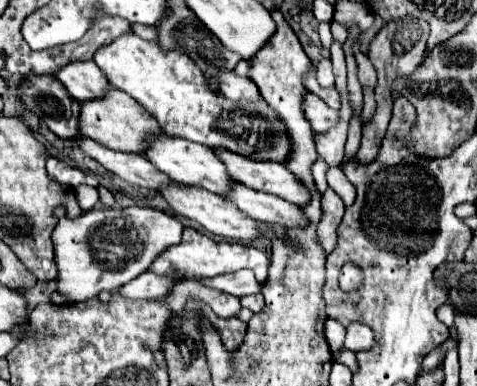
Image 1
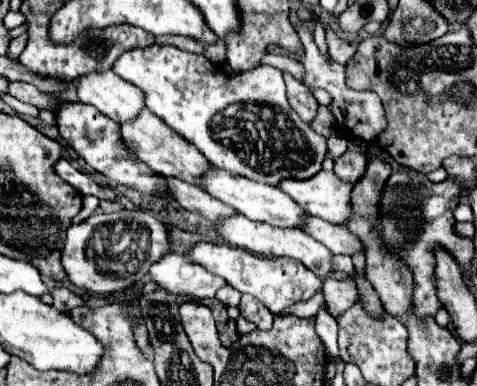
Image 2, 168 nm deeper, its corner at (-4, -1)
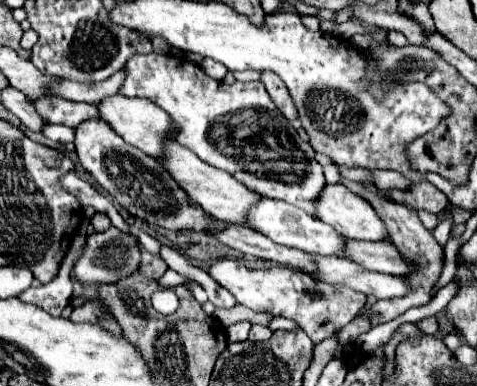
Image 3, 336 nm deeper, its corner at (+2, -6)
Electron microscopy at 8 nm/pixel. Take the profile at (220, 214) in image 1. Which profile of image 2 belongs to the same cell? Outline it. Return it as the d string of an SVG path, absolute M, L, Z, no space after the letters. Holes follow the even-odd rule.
M235 214L227 218L227 222L219 222L217 226L223 240L227 240L231 246L243 248L255 256L287 256L293 260L299 260L305 264L315 276L327 278L333 272L333 254L327 246L311 238L303 230L275 230L273 226L263 226L263 222L249 222L249 218L243 218L243 214Z

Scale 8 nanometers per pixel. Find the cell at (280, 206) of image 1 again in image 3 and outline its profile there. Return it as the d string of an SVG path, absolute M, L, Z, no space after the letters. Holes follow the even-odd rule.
M345 239L345 259L359 263L369 271L407 275L411 271L409 263L401 257L397 247L387 241L357 241Z

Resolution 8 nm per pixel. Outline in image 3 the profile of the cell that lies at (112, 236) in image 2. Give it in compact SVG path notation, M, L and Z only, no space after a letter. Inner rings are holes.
M109 227L103 233L91 233L87 235L85 251L77 257L77 263L73 263L75 277L83 287L99 287L101 283L117 283L117 279L137 273L141 265L141 251L143 249L137 243L137 237L131 233L123 233L117 227ZM121 249L123 249L123 255L119 255Z

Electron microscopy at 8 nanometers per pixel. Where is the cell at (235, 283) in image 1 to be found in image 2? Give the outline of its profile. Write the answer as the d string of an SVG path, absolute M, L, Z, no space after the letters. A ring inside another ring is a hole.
M167 252L159 262L155 262L155 266L149 270L149 276L159 284L159 288L197 300L213 298L215 292L227 284L223 278L207 272L189 256L177 252Z

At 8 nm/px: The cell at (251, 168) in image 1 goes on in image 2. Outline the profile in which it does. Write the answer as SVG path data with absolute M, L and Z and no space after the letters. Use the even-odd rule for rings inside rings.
M321 170L315 178L309 178L309 182L287 180L281 182L279 188L285 194L291 194L291 198L311 216L323 218L331 224L347 224L353 218L353 184L337 178L335 172Z

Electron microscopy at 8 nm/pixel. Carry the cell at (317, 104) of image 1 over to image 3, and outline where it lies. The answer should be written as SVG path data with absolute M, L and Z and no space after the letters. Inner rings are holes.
M265 71L261 75L261 81L265 83L273 103L277 105L277 109L289 119L289 121L295 121L297 119L297 107L293 107L293 99L289 95L289 89L285 87L285 83L281 81L281 77L277 77L275 73L271 71Z

